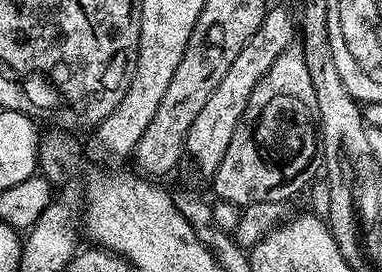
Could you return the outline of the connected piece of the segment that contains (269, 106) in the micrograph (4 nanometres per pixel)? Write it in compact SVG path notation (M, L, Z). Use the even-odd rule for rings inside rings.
M291 45L284 49L284 53L280 53L280 57L276 57L276 61L272 61L272 65L268 69L268 73L264 73L264 77L260 77L260 81L256 85L256 89L252 89L252 97L248 97L248 105L244 109L244 113L240 117L240 121L236 125L236 129L232 133L232 142L228 145L228 153L224 153L224 161L220 161L220 169L214 174L212 180L212 188L214 187L214 195L229 202L234 202L238 207L243 208L253 203L272 203L282 205L285 199L290 199L302 186L305 188L311 182L310 170L314 167L314 162L320 159L320 136L318 134L318 122L320 121L320 108L316 105L316 89L312 89L312 76L308 74L308 64L304 61L304 53L301 46Z

